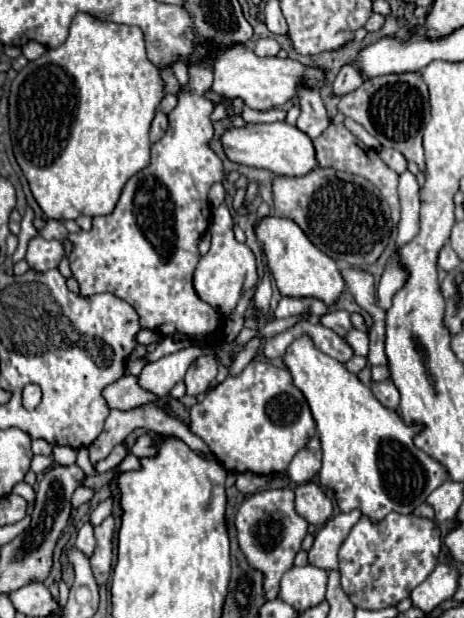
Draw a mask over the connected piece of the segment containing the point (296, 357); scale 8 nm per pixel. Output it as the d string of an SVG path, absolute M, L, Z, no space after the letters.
M303 334L293 340L283 356L283 362L291 372L293 384L303 392L313 412L323 448L323 468L319 470L319 482L323 488L331 488L335 492L335 500L341 512L351 512L357 508L363 512L363 516L373 520L373 524L377 524L377 520L383 520L389 512L411 514L437 486L447 480L445 468L413 444L413 436L419 432L419 426L407 426L397 412L385 408L373 396L369 386L351 374L345 364L323 354L313 344L311 336Z

